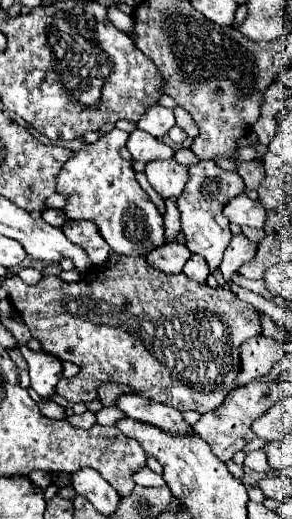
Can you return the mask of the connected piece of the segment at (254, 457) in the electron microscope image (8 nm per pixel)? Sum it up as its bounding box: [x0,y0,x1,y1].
[244,449,270,472]

